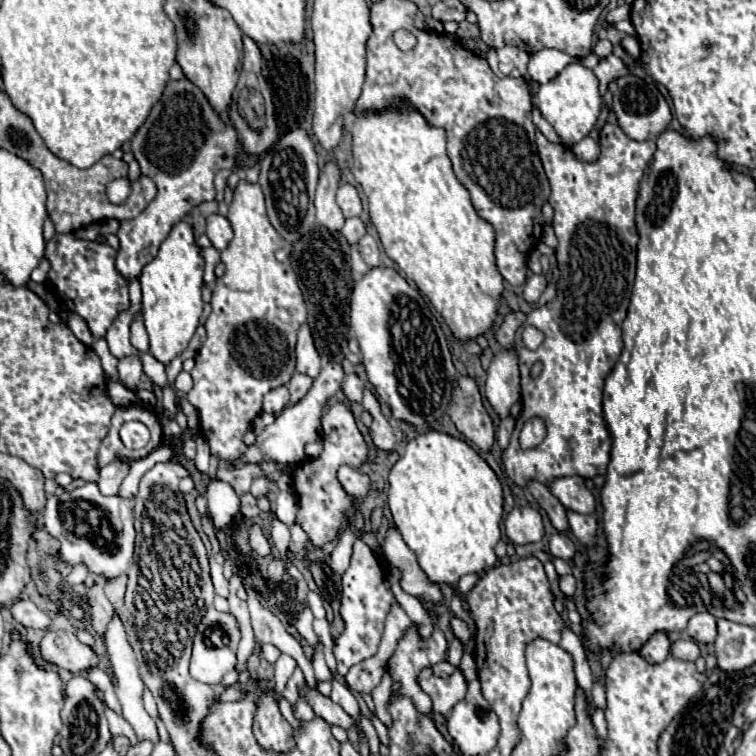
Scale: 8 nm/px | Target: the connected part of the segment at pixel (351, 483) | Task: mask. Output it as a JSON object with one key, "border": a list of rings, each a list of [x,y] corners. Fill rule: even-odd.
{"border":[[[341,466],[337,478],[349,494],[357,496],[357,502],[361,502],[363,496],[369,492],[369,478],[365,474],[361,474],[359,470],[353,470],[349,466]]]}

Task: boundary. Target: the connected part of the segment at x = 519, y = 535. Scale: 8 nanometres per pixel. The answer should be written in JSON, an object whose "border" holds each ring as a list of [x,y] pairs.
{"border":[[[515,506],[507,514],[505,532],[513,544],[539,542],[545,534],[541,514],[531,506]]]}

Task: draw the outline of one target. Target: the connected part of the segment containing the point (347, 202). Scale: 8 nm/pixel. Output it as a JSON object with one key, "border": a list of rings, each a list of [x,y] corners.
{"border":[[[343,184],[337,192],[337,204],[343,210],[345,218],[353,218],[361,214],[361,198],[357,194],[357,190],[351,184]]]}

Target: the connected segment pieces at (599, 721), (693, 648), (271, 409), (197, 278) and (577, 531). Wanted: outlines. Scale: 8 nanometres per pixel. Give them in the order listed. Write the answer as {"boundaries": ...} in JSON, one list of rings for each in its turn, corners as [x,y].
{"boundaries":[[[[597,708],[597,712],[593,714],[593,726],[595,726],[595,734],[597,738],[603,742],[603,738],[607,736],[607,724],[605,724],[605,718],[603,718],[603,712]]],[[[677,640],[671,644],[671,654],[681,660],[695,662],[699,656],[699,646],[693,640]]],[[[281,386],[281,388],[275,388],[275,390],[265,394],[263,412],[269,412],[269,414],[277,416],[287,404],[289,404],[289,392],[287,392],[285,386]]],[[[179,220],[163,240],[155,260],[141,272],[139,282],[143,290],[143,322],[149,334],[149,352],[165,366],[187,348],[199,326],[199,316],[203,312],[203,268],[205,258],[197,246],[195,230],[189,222]]],[[[567,510],[567,522],[569,522],[569,528],[579,542],[583,542],[587,546],[593,544],[595,532],[597,532],[597,520],[593,516]]]]}

